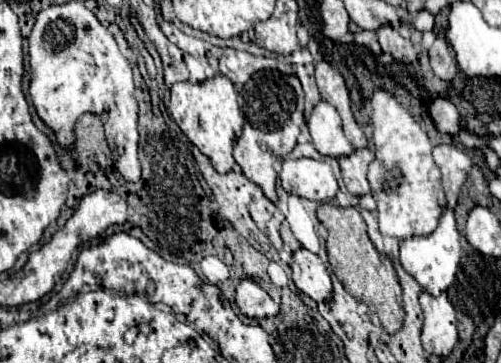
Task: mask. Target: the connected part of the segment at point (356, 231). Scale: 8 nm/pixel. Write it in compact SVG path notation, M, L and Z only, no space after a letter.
M324 203L318 207L318 219L330 233L326 239L326 251L328 251L328 261L332 265L332 271L338 277L338 281L344 285L344 289L352 297L366 303L372 309L372 313L376 313L380 317L382 327L390 335L398 333L404 323L402 287L398 283L392 261L386 255L380 255L376 251L376 247L372 245L372 241L366 233L366 223L360 217L360 213L354 207L344 209L334 203Z

